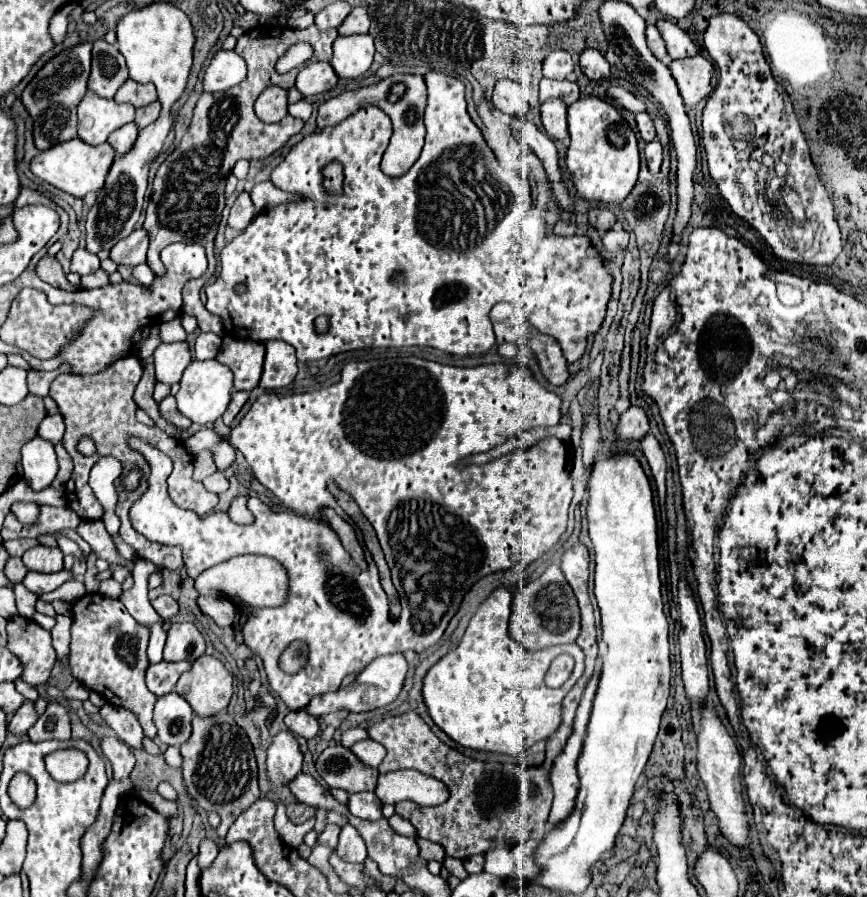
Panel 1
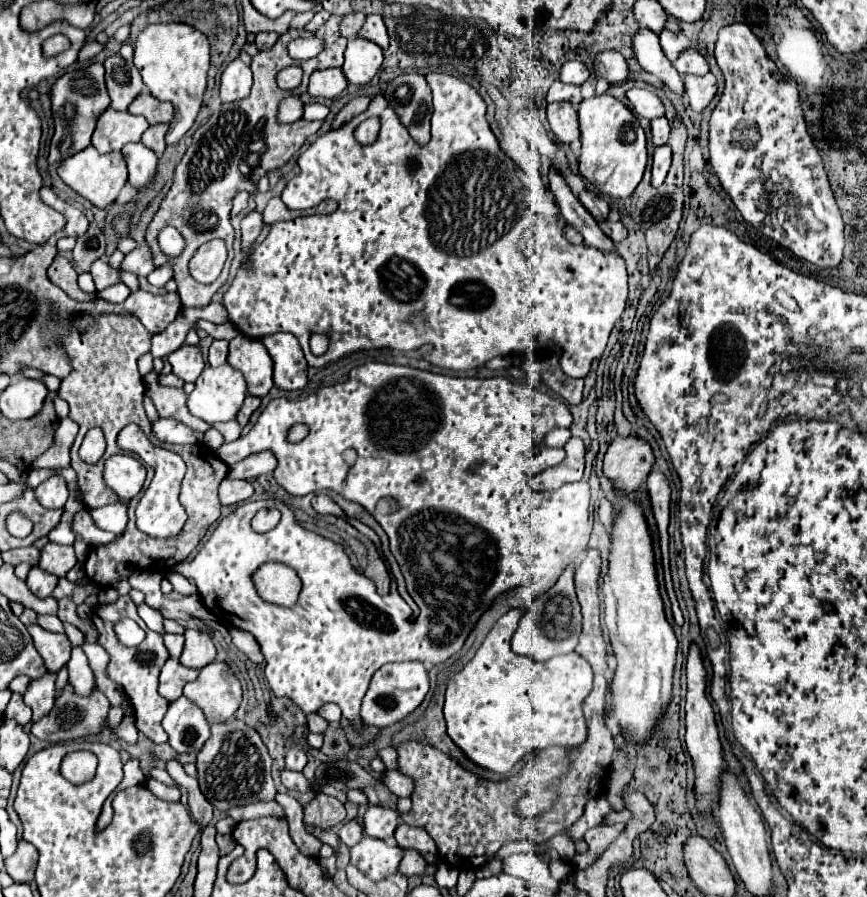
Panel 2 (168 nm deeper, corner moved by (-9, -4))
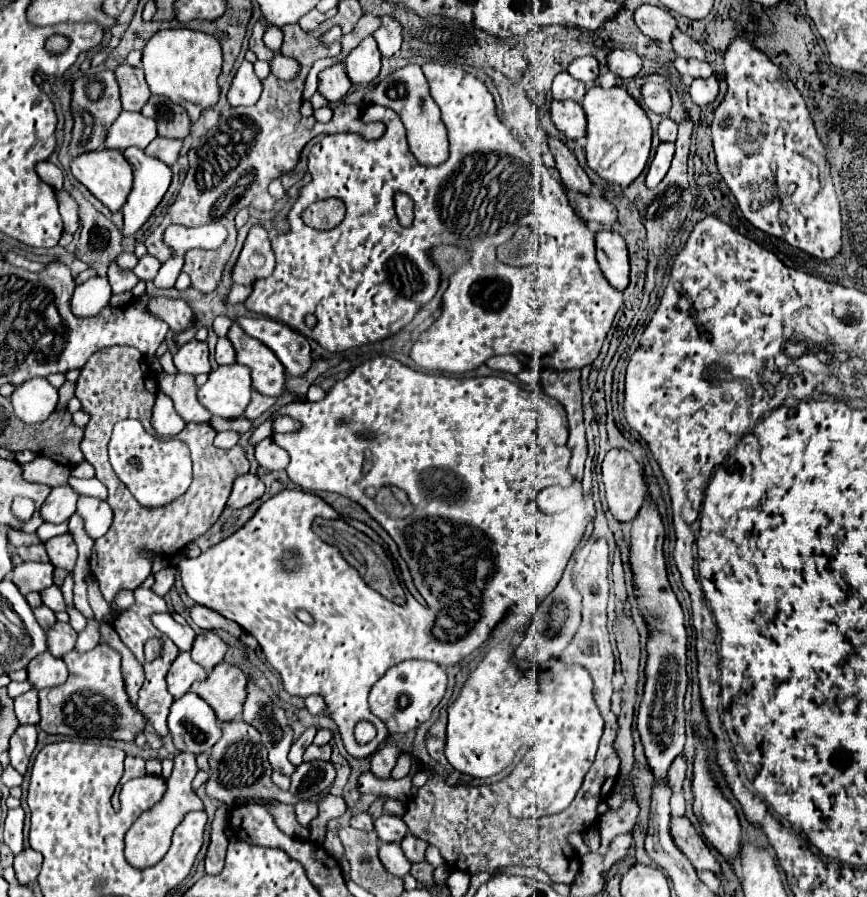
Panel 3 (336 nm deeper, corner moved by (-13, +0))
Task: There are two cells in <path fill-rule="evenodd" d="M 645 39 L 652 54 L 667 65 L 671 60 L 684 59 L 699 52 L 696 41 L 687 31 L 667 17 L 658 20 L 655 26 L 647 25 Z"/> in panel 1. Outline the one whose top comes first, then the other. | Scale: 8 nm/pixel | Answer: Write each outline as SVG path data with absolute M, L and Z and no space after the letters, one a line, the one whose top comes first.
M663 17L656 22L655 28L663 36L671 60L684 59L699 52L696 41L688 36L687 31L679 28L674 20Z
M647 25L645 29L645 39L652 54L654 54L656 58L659 58L661 62L668 65L668 63L671 62L670 55L668 55L663 36L660 35L660 32L658 32L654 25Z

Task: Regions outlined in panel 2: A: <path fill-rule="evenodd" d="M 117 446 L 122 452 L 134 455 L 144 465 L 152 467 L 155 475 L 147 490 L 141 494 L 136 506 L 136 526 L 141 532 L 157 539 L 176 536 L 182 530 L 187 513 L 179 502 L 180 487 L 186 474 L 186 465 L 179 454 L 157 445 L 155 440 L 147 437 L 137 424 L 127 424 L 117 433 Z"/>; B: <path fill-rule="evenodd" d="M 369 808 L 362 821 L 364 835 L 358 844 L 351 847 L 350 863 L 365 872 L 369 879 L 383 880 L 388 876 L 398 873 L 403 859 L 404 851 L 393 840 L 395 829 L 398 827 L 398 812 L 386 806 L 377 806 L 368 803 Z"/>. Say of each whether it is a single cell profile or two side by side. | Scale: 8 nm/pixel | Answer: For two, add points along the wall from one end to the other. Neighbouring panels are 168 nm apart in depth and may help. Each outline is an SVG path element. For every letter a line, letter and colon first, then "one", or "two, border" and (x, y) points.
A: one
B: two, border (364, 835), (378, 839), (392, 840)

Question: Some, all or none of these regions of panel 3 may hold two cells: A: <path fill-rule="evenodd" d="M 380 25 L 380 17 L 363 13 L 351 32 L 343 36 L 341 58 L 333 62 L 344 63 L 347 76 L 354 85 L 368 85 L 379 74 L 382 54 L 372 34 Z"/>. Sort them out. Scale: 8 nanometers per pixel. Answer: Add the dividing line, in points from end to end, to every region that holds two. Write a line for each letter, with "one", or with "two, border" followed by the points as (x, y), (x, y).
A: two, border (371, 35), (367, 35), (350, 51), (343, 60), (344, 62)

